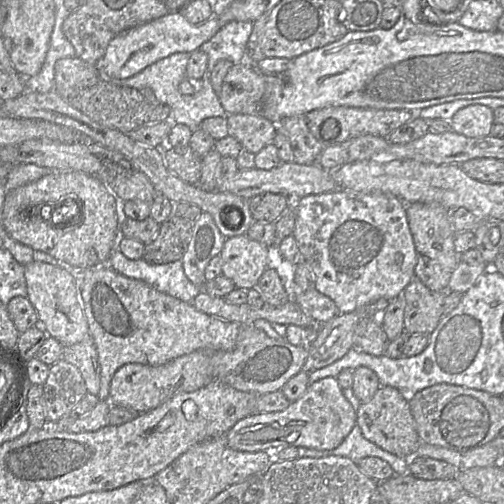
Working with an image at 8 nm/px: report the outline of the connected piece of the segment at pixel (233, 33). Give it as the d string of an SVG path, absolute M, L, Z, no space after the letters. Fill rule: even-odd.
M231 21L199 48L208 56L207 72L211 73L221 59L233 64L244 63L247 43L253 30L250 21Z

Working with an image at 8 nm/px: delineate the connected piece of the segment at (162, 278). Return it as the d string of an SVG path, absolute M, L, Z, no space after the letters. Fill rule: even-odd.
M117 248L112 252L108 264L116 272L128 278L140 280L183 302L192 303L203 290L188 279L181 260L169 264L149 264L143 258L128 259Z

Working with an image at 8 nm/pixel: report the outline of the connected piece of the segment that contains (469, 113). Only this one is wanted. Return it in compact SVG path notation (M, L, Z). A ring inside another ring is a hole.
M469 105L459 109L451 118L453 131L468 137L489 136L493 120L493 109L485 105Z

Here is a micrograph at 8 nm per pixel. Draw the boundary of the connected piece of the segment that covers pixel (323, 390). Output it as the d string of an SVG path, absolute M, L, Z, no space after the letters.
M336 377L310 384L306 392L283 411L254 413L234 425L225 435L232 449L243 452L272 451L286 447L332 450L338 447L356 425L357 412L344 397Z

